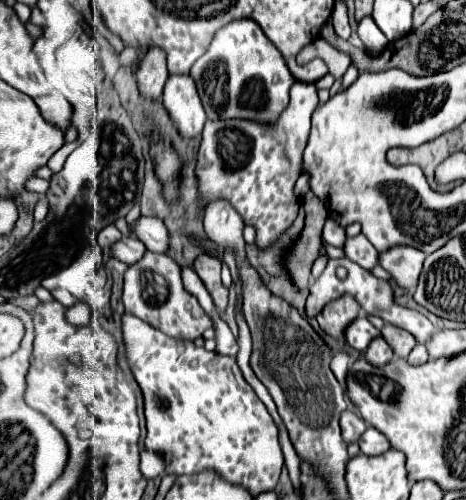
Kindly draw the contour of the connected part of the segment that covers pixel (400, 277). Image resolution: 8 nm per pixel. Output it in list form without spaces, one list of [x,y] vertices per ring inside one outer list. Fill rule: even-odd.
[[[396,246],[378,254],[378,264],[390,274],[394,284],[402,290],[414,290],[426,254],[418,248]]]

